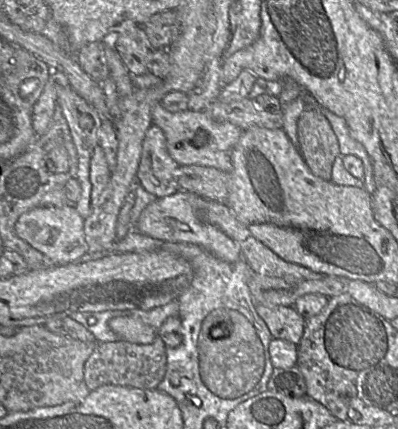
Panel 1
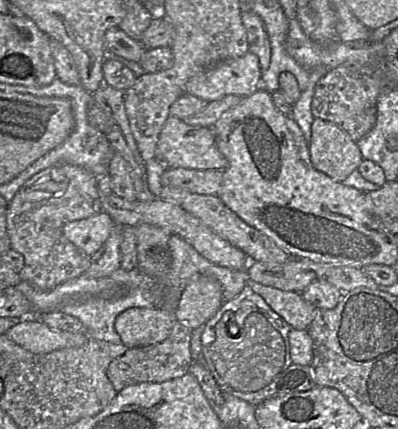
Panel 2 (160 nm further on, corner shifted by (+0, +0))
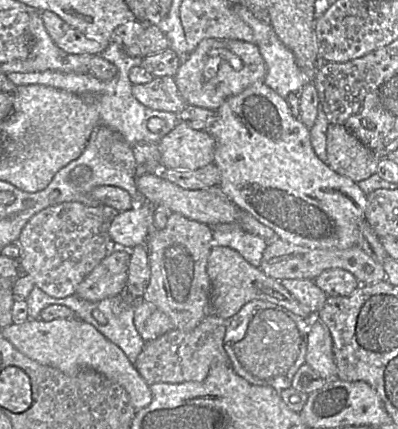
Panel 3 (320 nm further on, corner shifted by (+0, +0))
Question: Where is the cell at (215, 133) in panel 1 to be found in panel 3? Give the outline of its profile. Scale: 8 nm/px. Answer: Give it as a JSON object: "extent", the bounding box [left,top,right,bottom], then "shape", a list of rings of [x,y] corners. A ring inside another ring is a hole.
{"extent":[156,122,216,170],"shape":[[[178,122],[156,145],[162,169],[196,170],[214,163],[216,143],[212,135],[183,122]]]}

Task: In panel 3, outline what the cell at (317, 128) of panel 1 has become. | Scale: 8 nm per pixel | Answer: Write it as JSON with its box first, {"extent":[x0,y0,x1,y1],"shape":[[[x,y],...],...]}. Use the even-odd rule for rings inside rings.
{"extent":[326,124,379,183],"shape":[[[329,124],[326,164],[332,170],[358,183],[376,174],[379,160],[374,152],[344,126]]]}

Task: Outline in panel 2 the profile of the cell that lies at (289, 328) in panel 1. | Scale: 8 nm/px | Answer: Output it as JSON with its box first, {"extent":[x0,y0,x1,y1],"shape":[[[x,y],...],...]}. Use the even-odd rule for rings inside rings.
{"extent":[248,280,316,330],"shape":[[[251,280],[248,286],[260,295],[292,329],[308,330],[316,308],[304,300],[301,293],[283,291]]]}

